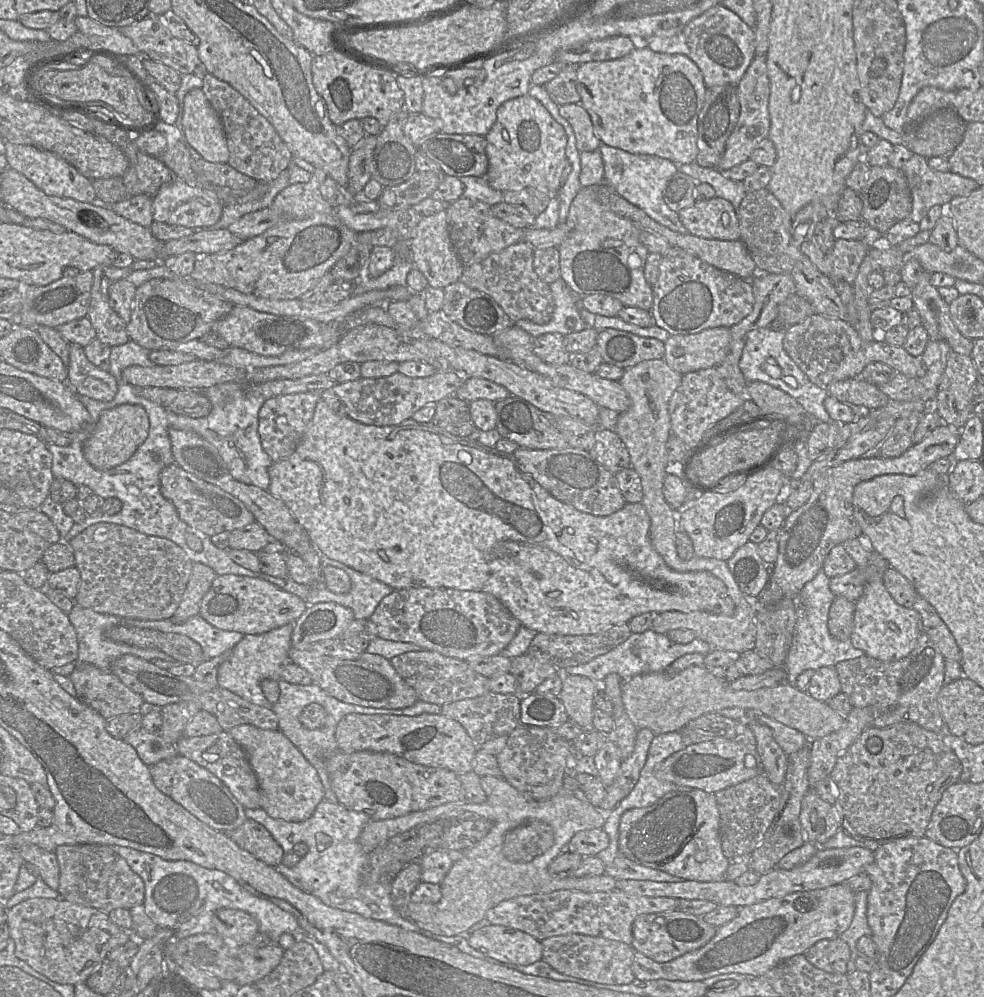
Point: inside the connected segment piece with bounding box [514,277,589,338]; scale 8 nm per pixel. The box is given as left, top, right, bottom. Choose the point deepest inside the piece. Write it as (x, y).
(566, 318)

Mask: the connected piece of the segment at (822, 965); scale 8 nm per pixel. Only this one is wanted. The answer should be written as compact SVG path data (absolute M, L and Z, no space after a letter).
M840 938L819 940L804 955L818 969L828 973L848 974L851 950Z

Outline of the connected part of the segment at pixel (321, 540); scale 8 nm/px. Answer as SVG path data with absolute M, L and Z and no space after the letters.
M320 399L296 450L288 457L273 462L268 468L268 473L270 476L268 491L286 504L319 553L367 574L393 589L452 588L490 594L510 611L521 626L537 633L593 635L617 624L628 623L634 616L643 613L705 611L730 616L735 611L735 604L721 579L707 571L678 572L665 563L652 545L649 535L651 520L641 502L626 503L620 510L608 516L594 516L581 512L549 494L521 468L513 453L487 447L478 440L454 436L431 423L418 423L408 419L398 425L366 425L347 415L337 415L324 400Z

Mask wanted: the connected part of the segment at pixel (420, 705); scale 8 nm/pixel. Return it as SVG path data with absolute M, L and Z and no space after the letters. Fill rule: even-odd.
M283 679L278 680L280 695L276 703L272 705L272 710L278 718L278 730L280 730L304 755L307 761L317 771L321 783L324 788L324 800L332 803L339 803L331 786L330 778L326 770L325 761L334 752L338 751L338 745L335 739L335 731L339 721L350 713L358 713L365 715L398 715L398 716L418 716L421 714L440 714L441 706L418 700L415 704L404 709L387 709L365 707L357 704L342 702L324 691L319 685L300 685L291 684ZM318 703L322 705L326 711L325 724L314 730L305 728L300 722L300 715L303 709L311 704Z

